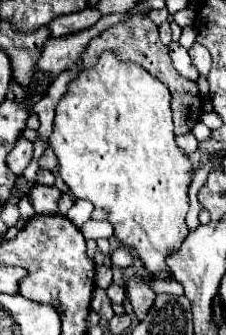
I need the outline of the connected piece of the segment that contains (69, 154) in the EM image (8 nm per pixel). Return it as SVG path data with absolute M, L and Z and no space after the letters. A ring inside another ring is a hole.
M105 51L91 69L79 71L57 103L49 147L59 159L59 175L73 195L91 201L93 207L109 209L107 221L113 223L115 237L141 257L149 273L167 271L165 255L189 235L185 213L189 209L187 189L193 169L189 157L175 145L169 89L137 63L121 63L111 51Z

